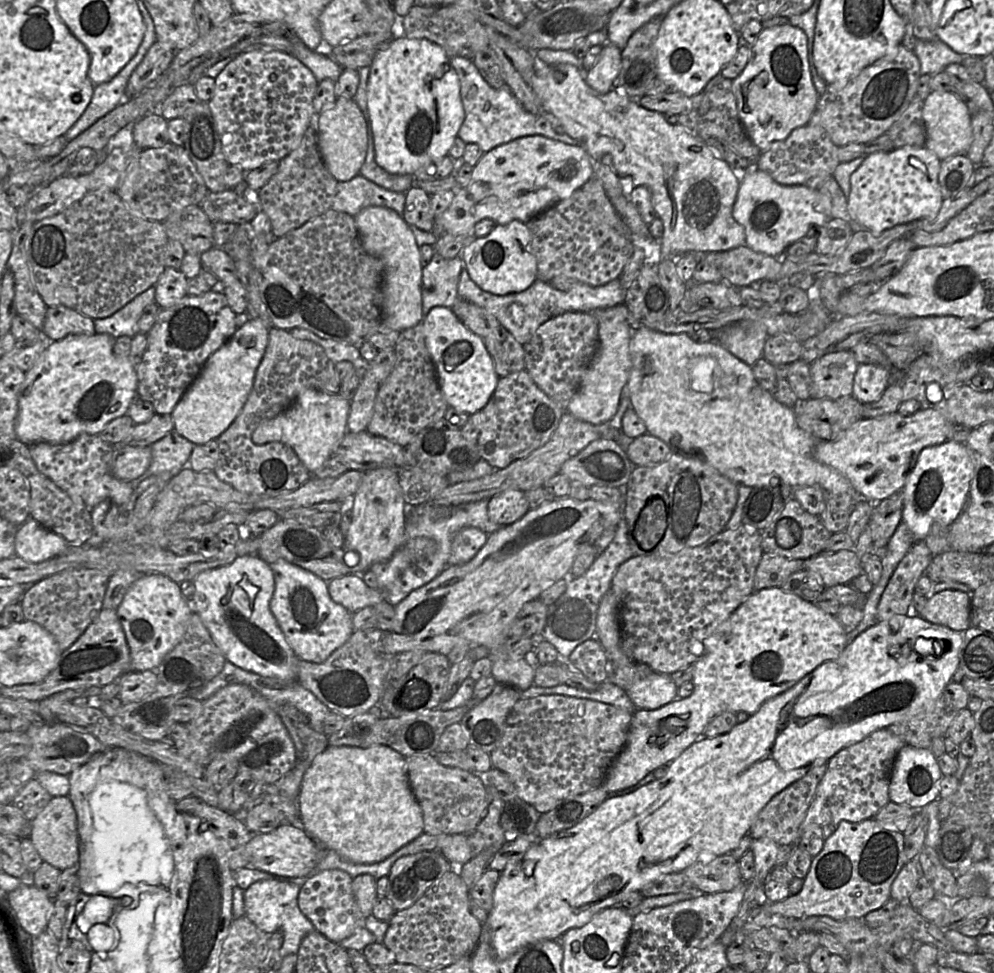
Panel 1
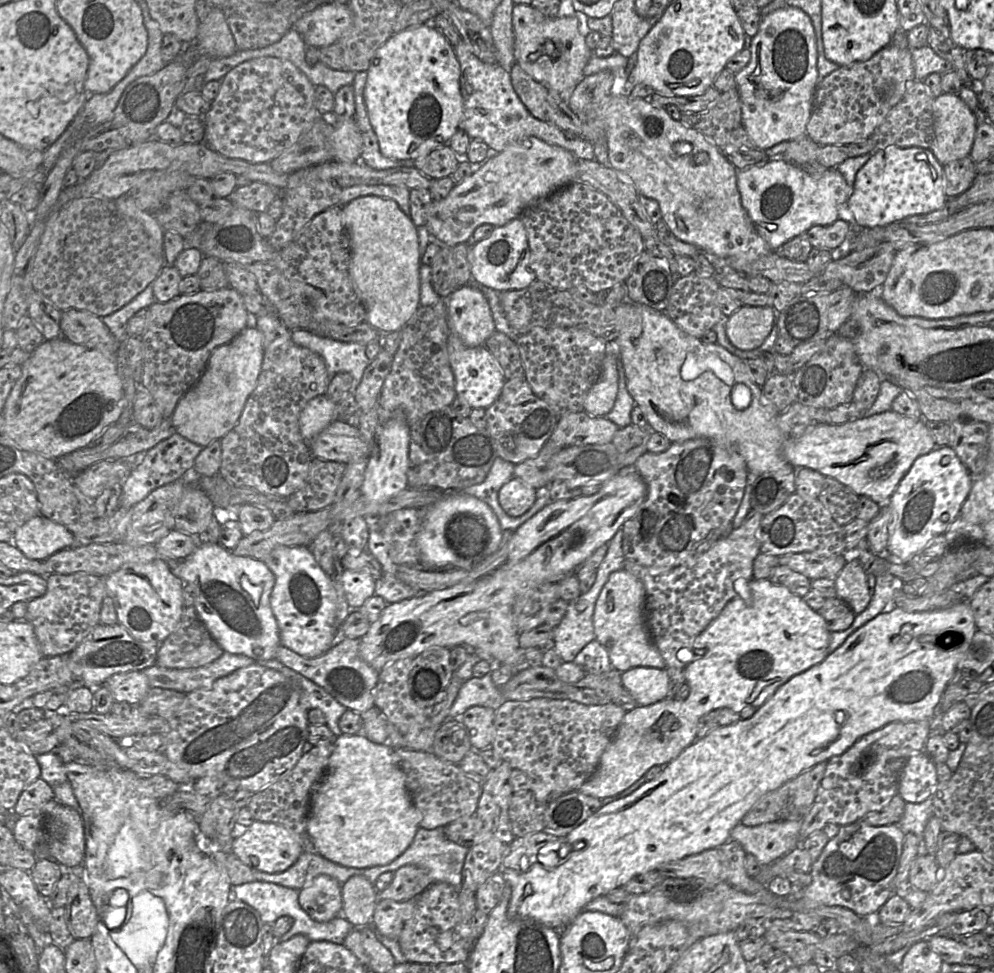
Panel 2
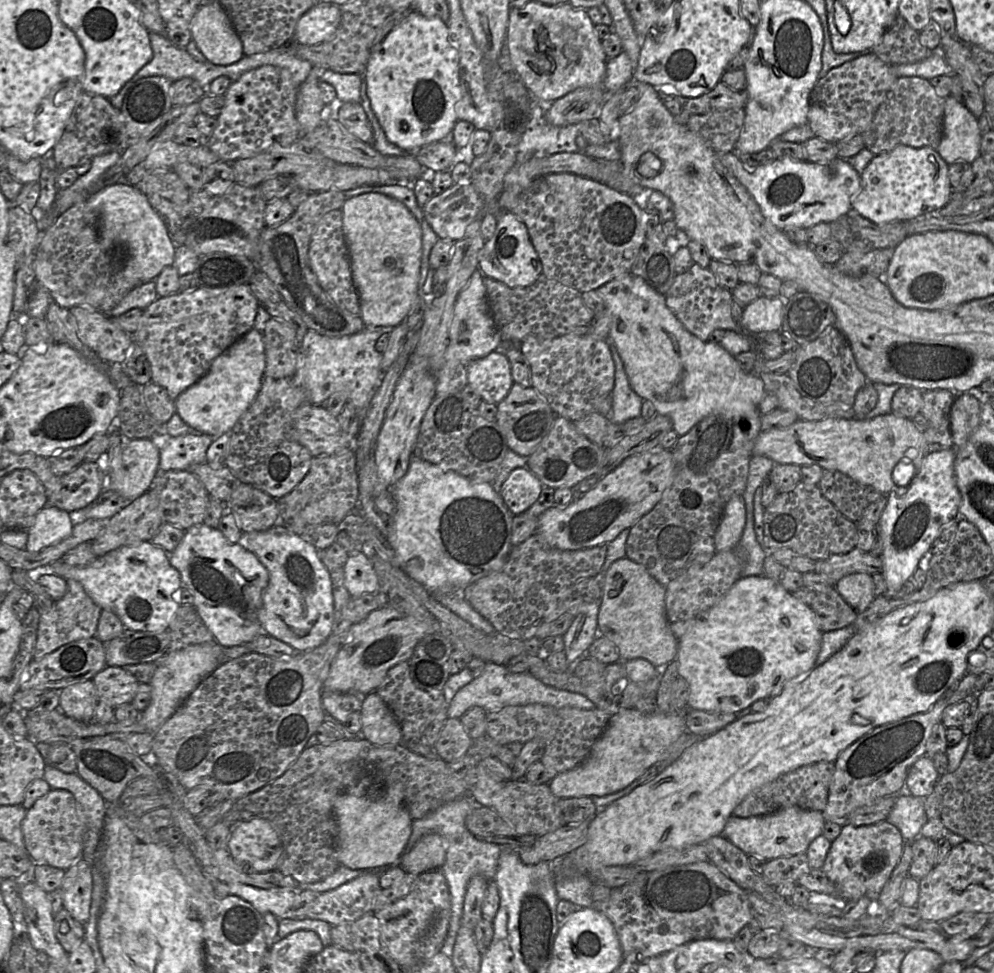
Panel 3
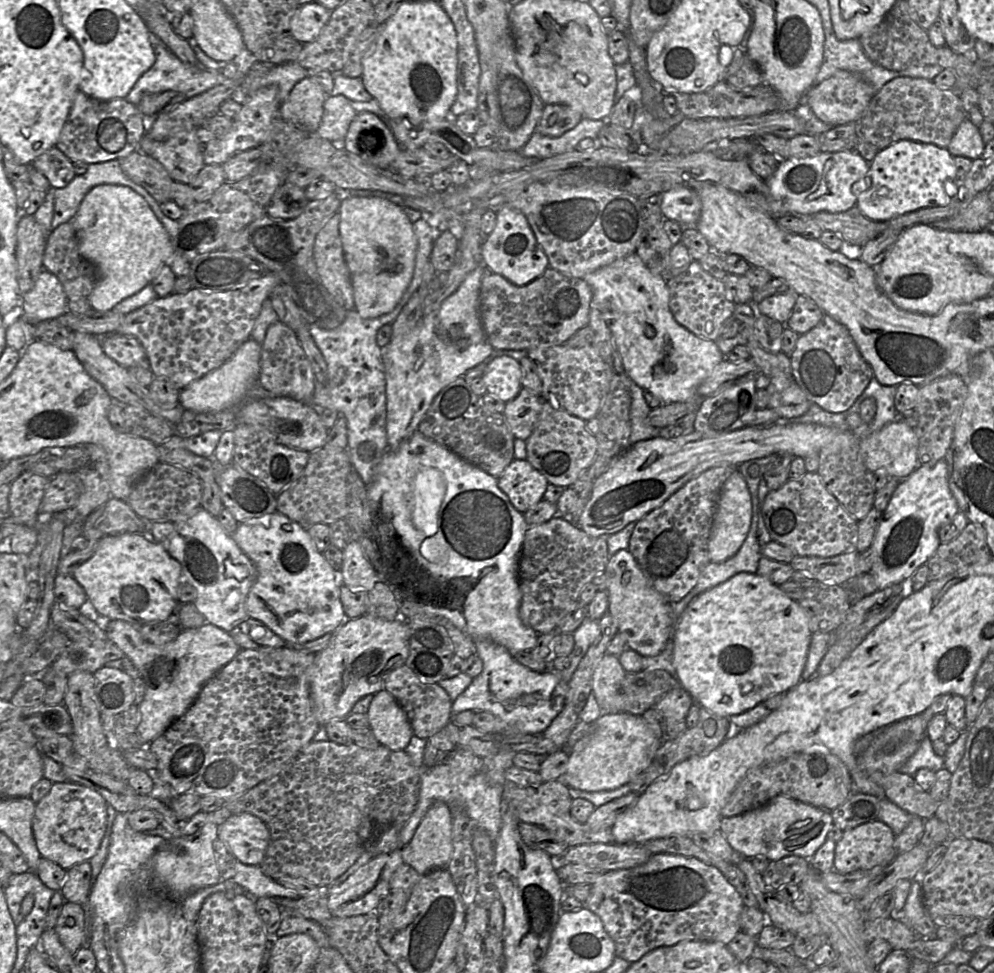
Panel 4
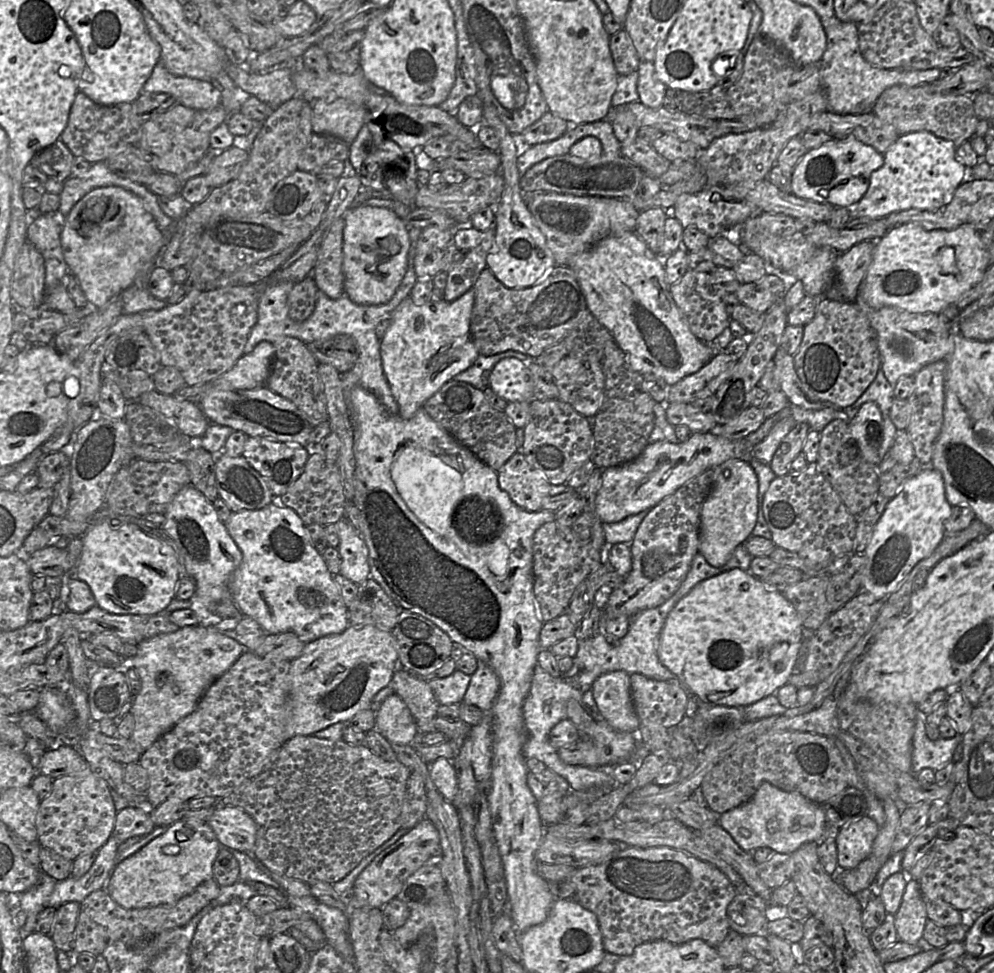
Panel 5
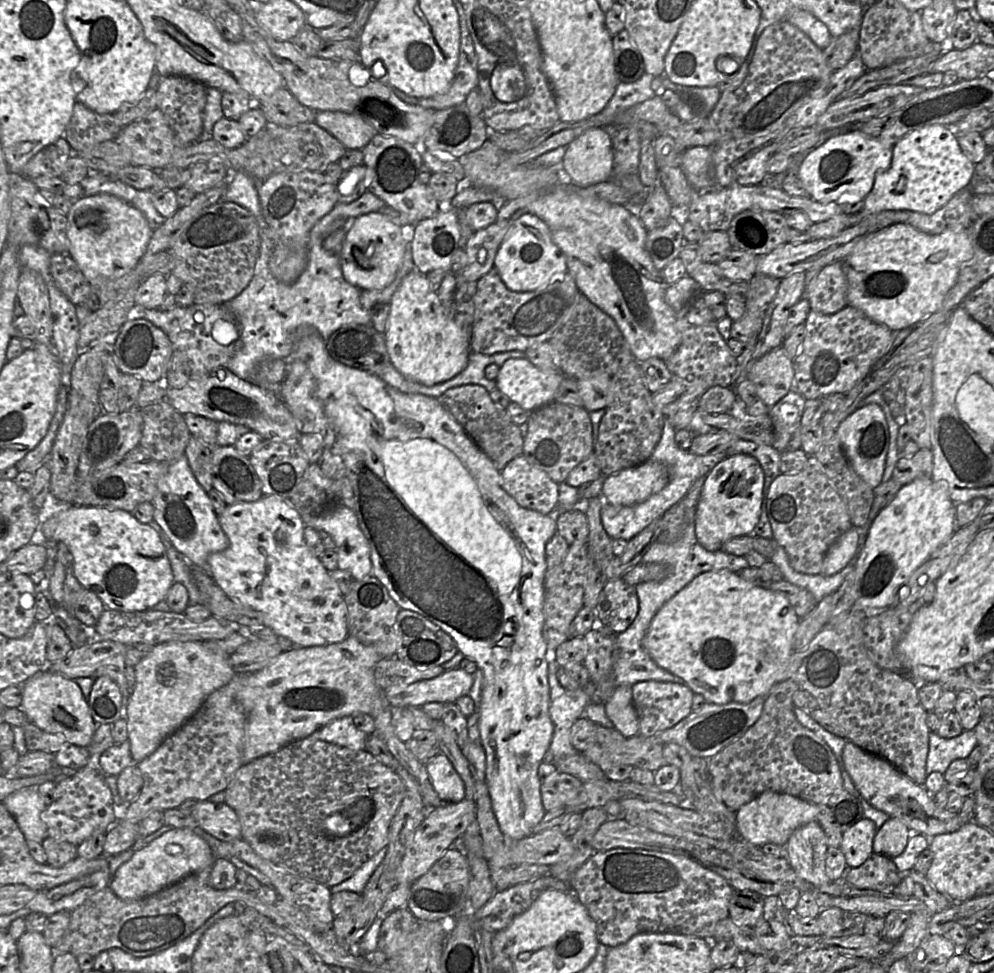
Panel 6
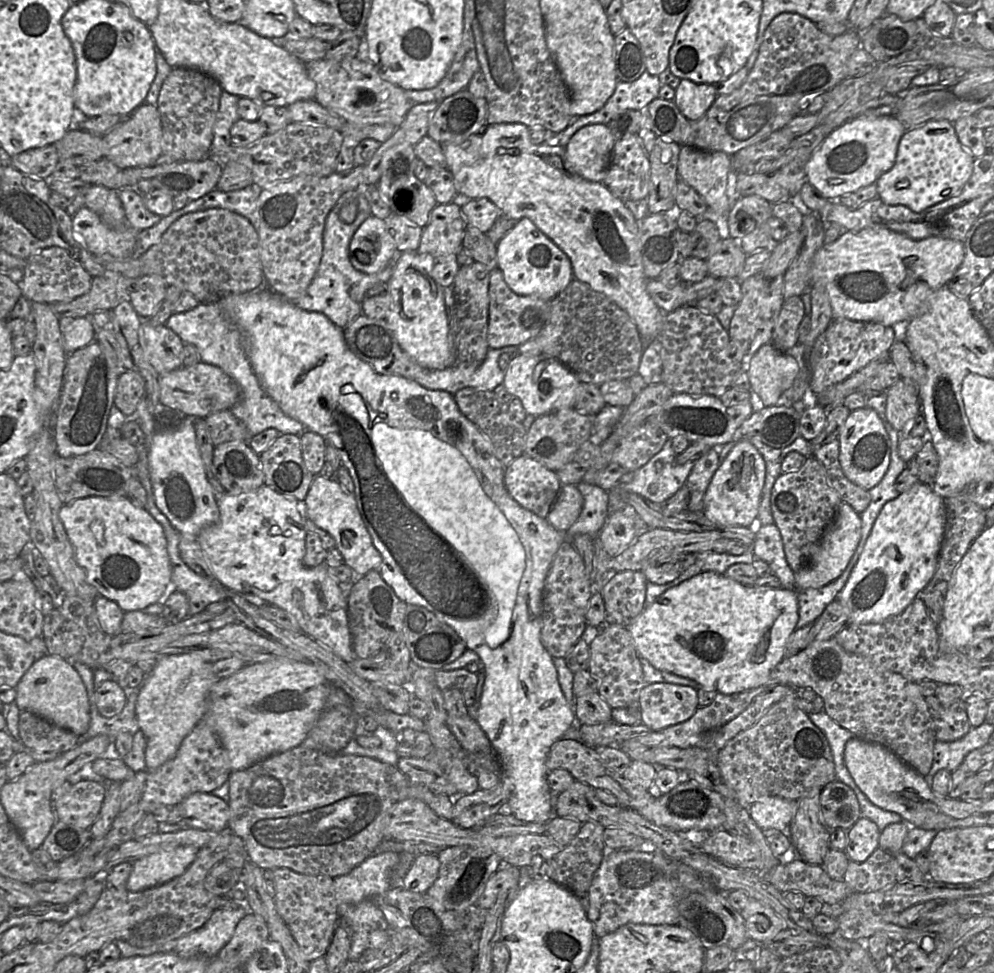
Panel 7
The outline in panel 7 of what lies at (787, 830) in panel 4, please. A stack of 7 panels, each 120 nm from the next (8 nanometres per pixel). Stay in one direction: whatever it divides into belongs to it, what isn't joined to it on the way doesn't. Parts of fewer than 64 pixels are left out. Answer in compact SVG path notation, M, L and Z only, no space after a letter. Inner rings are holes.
M766 796L751 804L747 810L762 830L777 829L786 832L798 809L798 800Z

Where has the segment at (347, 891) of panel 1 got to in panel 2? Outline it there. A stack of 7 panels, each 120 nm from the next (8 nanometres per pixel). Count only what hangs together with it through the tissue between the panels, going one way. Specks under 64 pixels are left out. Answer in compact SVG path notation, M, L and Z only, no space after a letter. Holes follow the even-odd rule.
M319 875L299 890L299 904L313 920L330 921L342 912L342 885L330 876Z

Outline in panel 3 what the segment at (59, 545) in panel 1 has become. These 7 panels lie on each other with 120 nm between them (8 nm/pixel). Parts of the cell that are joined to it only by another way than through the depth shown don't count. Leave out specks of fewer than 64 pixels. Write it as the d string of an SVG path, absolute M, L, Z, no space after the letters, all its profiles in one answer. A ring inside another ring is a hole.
M45 505L27 529L28 540L25 550L30 553L39 552L67 538L72 529L69 512Z

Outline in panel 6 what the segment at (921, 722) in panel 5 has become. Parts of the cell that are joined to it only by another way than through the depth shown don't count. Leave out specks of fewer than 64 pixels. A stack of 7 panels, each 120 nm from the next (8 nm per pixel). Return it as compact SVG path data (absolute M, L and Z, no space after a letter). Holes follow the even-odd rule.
M964 730L954 738L942 738L936 732L930 731L927 775L935 771L944 773L952 761L967 758L976 745L974 730Z

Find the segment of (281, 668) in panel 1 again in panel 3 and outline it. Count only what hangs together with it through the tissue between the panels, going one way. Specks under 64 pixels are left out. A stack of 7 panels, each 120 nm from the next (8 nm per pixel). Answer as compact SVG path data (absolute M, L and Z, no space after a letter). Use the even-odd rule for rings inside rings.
M204 523L187 529L176 549L168 554L170 564L180 574L182 586L191 591L193 606L218 645L222 648L246 645L263 633L259 615L269 573L255 554L240 543L231 543L218 528L208 527Z

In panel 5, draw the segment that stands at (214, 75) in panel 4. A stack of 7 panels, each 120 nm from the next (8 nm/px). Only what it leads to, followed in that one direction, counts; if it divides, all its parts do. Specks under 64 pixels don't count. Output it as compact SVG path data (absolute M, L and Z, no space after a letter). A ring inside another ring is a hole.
M159 60L155 65L151 76L143 86L143 93L167 93L176 98L176 102L188 108L197 110L209 110L220 104L220 92L209 81L177 76L170 73Z

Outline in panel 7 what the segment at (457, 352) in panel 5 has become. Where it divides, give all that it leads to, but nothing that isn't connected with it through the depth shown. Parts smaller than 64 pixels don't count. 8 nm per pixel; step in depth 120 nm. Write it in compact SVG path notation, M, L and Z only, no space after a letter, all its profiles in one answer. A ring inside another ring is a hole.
M403 252L387 282L390 306L385 318L401 349L429 370L443 370L455 365L455 347L451 341L447 307L441 287L433 276L436 259L428 253Z

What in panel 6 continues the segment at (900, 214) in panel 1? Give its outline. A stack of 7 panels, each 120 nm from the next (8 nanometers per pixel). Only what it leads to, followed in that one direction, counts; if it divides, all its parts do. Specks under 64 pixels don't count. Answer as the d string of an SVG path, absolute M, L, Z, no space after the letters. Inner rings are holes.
M936 124L914 130L893 146L891 165L875 177L861 214L869 216L887 210L933 214L969 184L975 165L962 152L957 136L947 126Z

